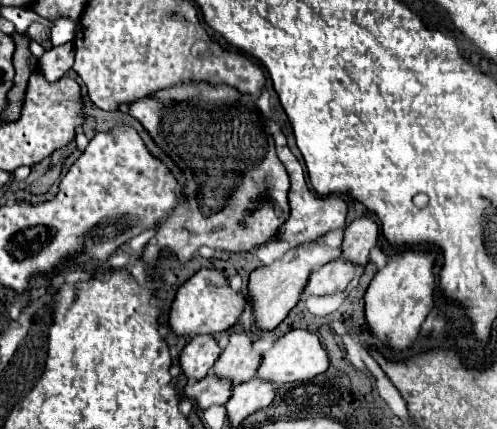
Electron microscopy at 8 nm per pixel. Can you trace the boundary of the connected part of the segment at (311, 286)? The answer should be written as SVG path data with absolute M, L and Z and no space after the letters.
M345 260L325 264L323 268L311 272L311 276L309 276L307 284L305 284L305 292L315 294L315 296L341 292L351 282L355 272L357 272L355 264L345 262Z

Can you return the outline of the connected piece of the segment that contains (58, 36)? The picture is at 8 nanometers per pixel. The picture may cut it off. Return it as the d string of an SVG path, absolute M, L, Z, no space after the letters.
M59 18L51 24L51 44L61 46L65 42L71 42L75 36L75 24L71 20Z

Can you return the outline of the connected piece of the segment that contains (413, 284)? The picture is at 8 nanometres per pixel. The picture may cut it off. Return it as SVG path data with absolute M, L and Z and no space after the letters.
M405 250L399 256L391 258L387 266L375 274L365 292L367 330L375 338L385 340L391 352L401 352L413 344L423 320L433 308L433 290L435 290L433 262L435 262L433 252Z

